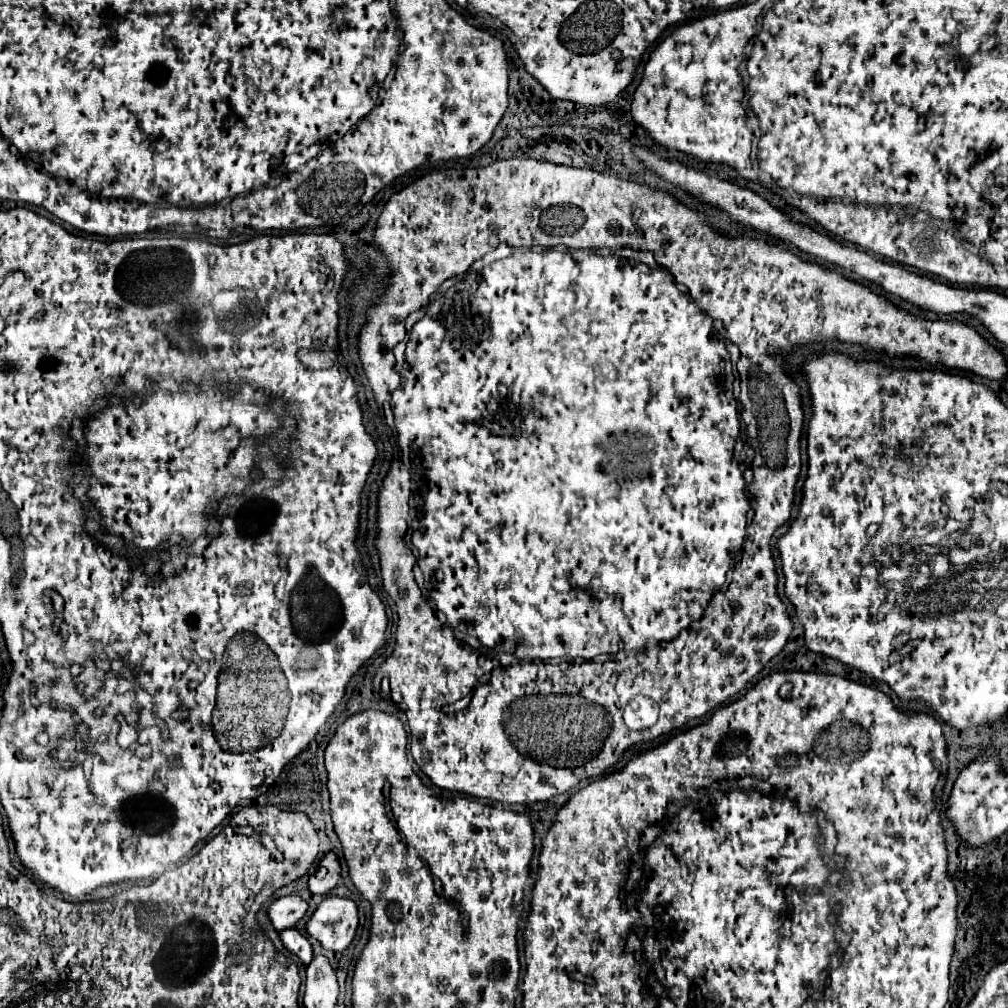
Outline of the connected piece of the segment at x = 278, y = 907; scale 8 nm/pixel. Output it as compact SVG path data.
M287 895L287 897L279 897L277 901L271 903L267 917L271 921L271 925L281 931L281 929L289 929L295 927L295 923L307 913L307 903L299 897L299 895Z

